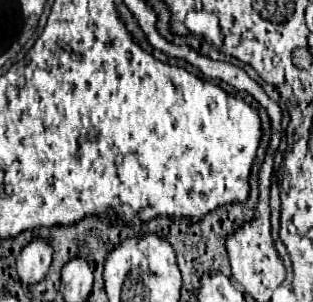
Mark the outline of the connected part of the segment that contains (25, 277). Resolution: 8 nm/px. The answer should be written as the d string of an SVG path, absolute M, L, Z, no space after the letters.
M33 239L17 259L17 273L25 285L39 283L45 279L51 265L53 249L45 239Z

